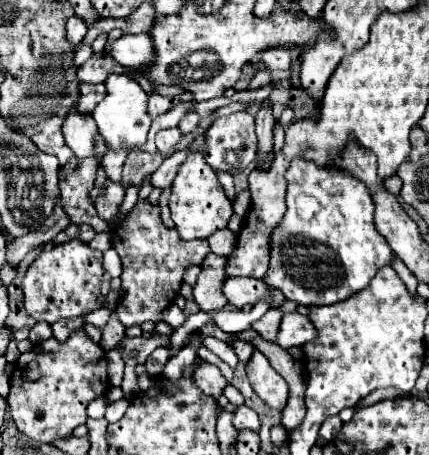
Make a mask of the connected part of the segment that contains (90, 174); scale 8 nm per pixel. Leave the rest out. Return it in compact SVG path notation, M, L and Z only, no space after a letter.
M98 159L78 161L78 169L70 177L60 181L60 197L64 211L70 215L72 223L88 223L96 233L106 233L110 231L110 223L96 213L94 205L86 197L92 187L92 181L96 179L96 167Z

